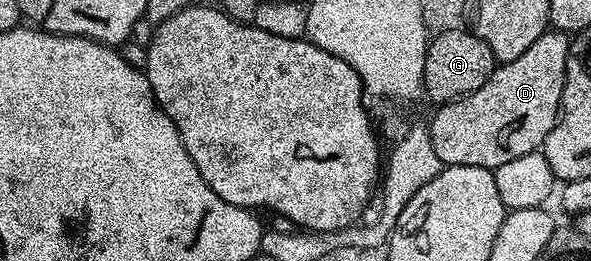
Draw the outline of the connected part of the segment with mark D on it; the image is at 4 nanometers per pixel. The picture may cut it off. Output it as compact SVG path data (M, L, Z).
M548 29L547 33L537 36L533 44L517 60L496 65L495 71L473 92L455 102L445 102L429 121L433 152L442 160L444 166L480 166L494 172L508 160L517 160L517 156L525 156L529 152L539 150L549 132L555 127L555 119L559 117L559 105L565 84L567 57L571 47L571 38L562 30Z

